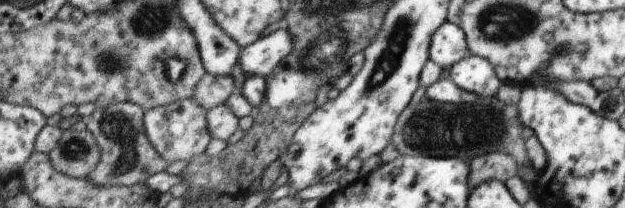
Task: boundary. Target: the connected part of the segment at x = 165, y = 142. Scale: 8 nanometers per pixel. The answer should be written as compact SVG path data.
M191 98L147 111L146 132L159 155L169 163L181 159L192 161L194 158L202 157L211 141L211 135L207 131L207 112Z

